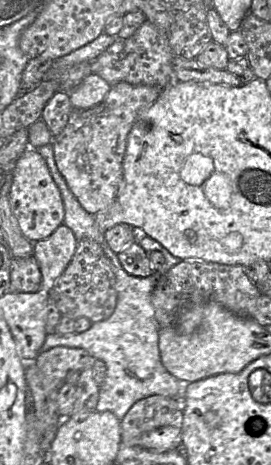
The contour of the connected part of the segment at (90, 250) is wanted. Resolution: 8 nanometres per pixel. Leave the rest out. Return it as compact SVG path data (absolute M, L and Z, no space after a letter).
M89 238L78 240L72 260L49 291L49 297L62 315L74 320L86 317L96 323L113 314L117 304L115 276L111 262L99 243Z

